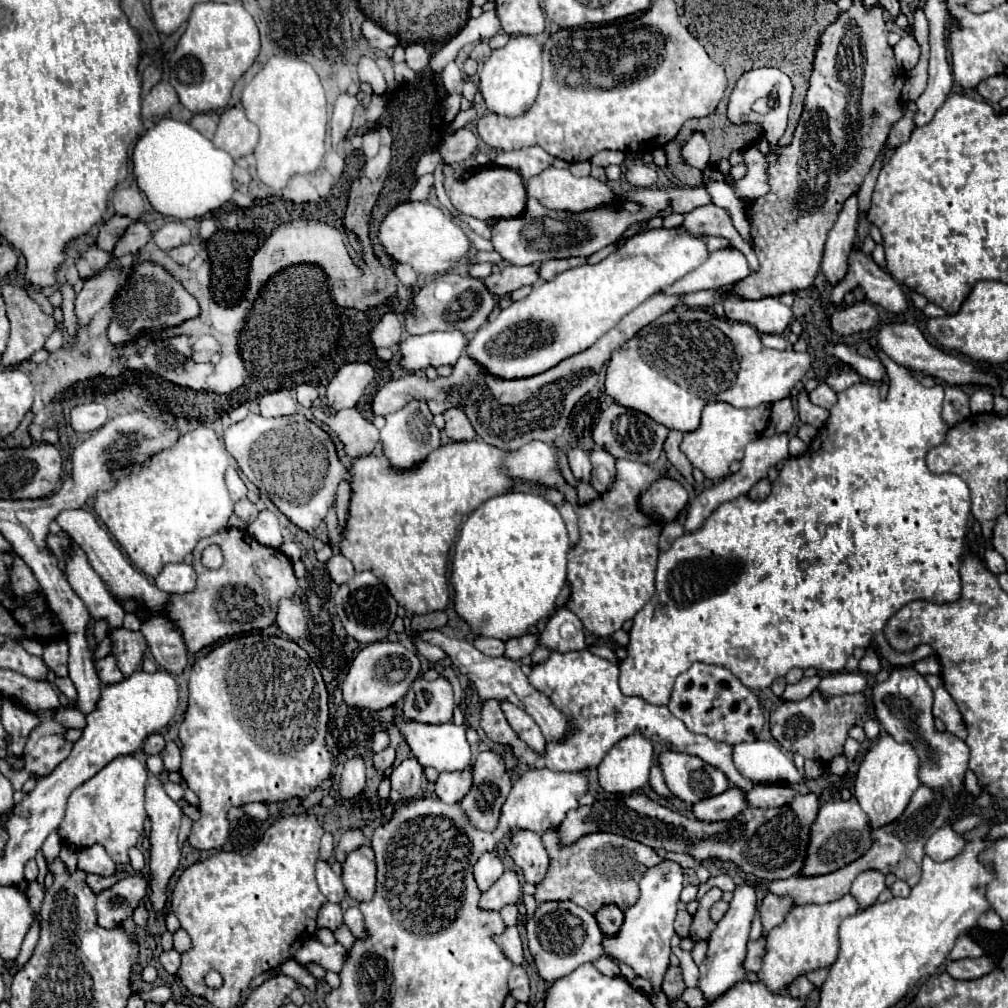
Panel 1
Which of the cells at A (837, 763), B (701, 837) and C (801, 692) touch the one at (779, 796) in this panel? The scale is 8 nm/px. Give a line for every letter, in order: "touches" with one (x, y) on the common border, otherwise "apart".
A: apart
B: touches (773, 807)
C: apart

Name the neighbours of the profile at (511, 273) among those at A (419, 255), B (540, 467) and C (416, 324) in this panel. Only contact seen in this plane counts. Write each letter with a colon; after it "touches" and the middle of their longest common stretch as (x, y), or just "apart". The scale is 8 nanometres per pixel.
A: apart
B: apart
C: touches (489, 289)

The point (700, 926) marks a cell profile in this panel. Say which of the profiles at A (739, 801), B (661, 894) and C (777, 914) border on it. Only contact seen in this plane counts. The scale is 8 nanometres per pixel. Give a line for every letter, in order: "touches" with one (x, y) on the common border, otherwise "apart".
A: apart
B: apart
C: apart

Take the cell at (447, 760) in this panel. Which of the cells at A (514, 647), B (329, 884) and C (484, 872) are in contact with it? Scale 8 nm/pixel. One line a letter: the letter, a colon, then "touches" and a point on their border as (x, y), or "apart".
A: apart
B: apart
C: apart

